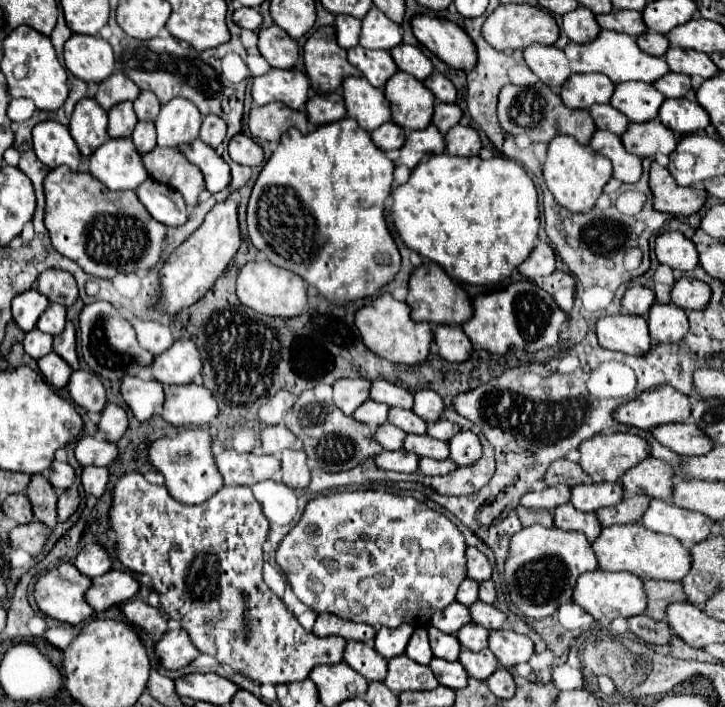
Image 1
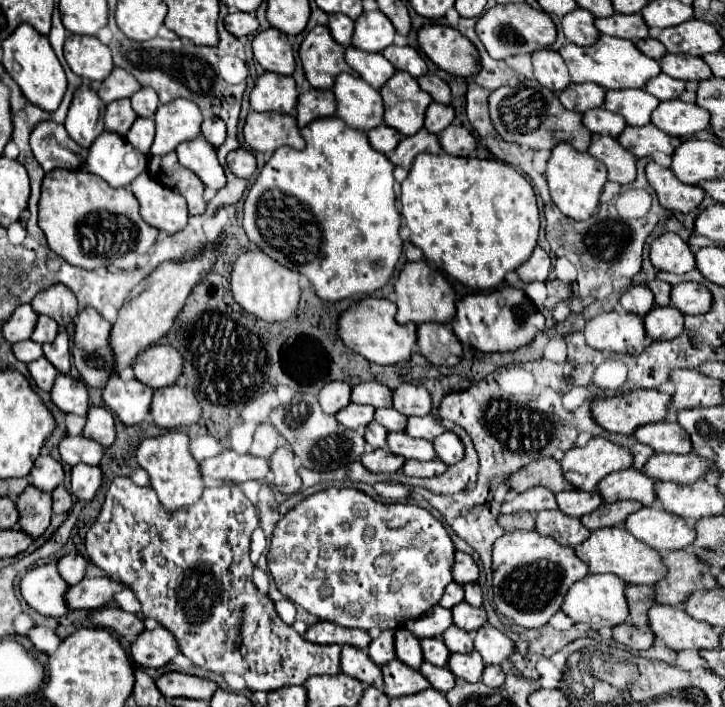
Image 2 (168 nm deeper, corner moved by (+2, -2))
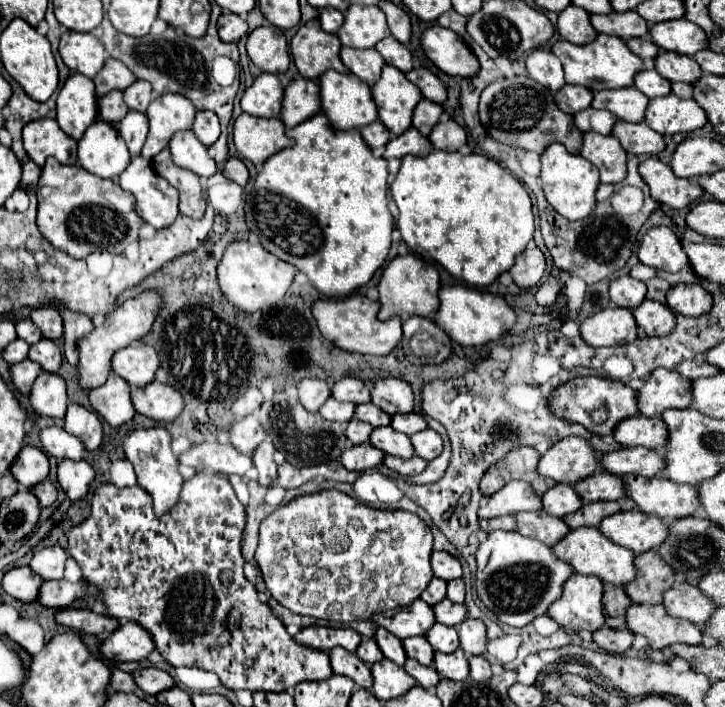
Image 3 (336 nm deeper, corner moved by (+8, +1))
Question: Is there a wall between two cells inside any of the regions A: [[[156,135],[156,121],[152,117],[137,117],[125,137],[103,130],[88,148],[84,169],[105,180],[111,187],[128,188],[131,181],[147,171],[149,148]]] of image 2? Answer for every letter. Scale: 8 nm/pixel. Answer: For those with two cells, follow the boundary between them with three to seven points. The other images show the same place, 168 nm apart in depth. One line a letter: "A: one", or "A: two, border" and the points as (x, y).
A: two, border (125, 137), (136, 149), (147, 155)

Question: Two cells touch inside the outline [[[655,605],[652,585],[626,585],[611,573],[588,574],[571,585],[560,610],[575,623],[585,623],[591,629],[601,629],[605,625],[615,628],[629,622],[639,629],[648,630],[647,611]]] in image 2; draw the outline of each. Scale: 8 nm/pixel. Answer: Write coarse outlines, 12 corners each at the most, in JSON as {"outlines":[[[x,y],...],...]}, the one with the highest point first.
{"outlines":[[[611,573],[571,585],[560,610],[591,629],[628,622],[626,584]],[[626,585],[628,622],[648,630],[652,585]]]}

